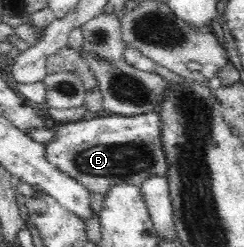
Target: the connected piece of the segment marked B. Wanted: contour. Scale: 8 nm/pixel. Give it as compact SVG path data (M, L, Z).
M151 112L145 115L138 116L120 116L120 115L108 115L104 114L100 117L93 117L91 119L81 119L80 121L69 121L68 123L57 123L55 128L51 128L51 131L55 131L55 138L51 142L45 142L45 159L49 163L53 164L53 167L57 167L57 170L67 173L71 178L80 182L90 193L98 192L105 197L105 194L109 192L109 188L113 184L136 184L140 186L142 182L145 182L147 178L151 176L165 176L167 177L167 161L165 160L165 151L163 151L163 141L161 141L161 126L163 126L163 119L158 112Z

